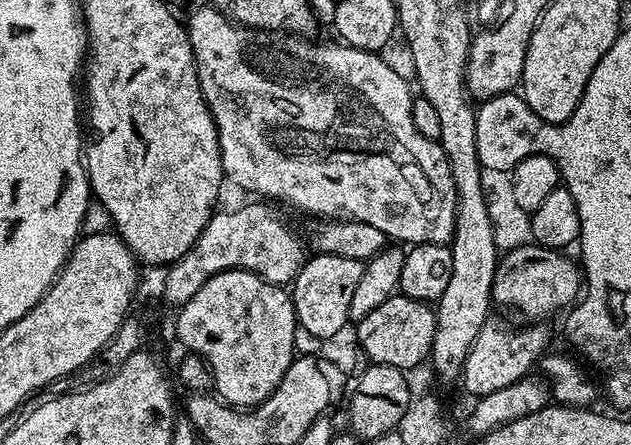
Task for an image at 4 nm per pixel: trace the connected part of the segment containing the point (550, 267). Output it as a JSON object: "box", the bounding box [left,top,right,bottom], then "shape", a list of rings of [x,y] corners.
{"box":[491,243,581,322],"shape":[[[532,243],[504,251],[495,265],[491,299],[503,308],[520,312],[527,322],[543,322],[554,312],[570,309],[581,296],[581,268],[562,251]]]}

